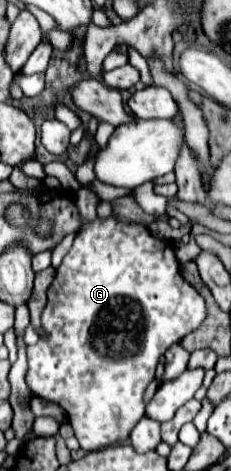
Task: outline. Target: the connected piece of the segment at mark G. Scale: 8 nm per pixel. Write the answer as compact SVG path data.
M109 217L105 221L95 219L81 233L77 233L77 237L73 241L73 247L63 257L63 263L57 267L57 275L55 275L47 295L49 295L49 299L47 299L47 305L45 305L45 309L41 313L41 329L45 331L45 337L41 337L37 341L37 345L27 347L27 361L29 361L29 369L27 369L27 375L25 375L27 387L33 391L33 395L43 397L47 401L53 401L53 403L61 405L67 411L69 423L71 423L71 427L75 431L75 437L77 437L81 449L97 451L97 449L115 445L117 441L119 443L127 441L131 429L145 415L143 391L155 379L155 367L157 367L161 355L169 349L169 345L173 345L175 341L183 339L187 333L197 329L197 325L201 325L201 321L205 319L205 301L203 301L203 297L181 277L179 261L175 257L173 245L169 245L167 241L163 241L159 237L153 237L145 225L121 223L115 217Z

